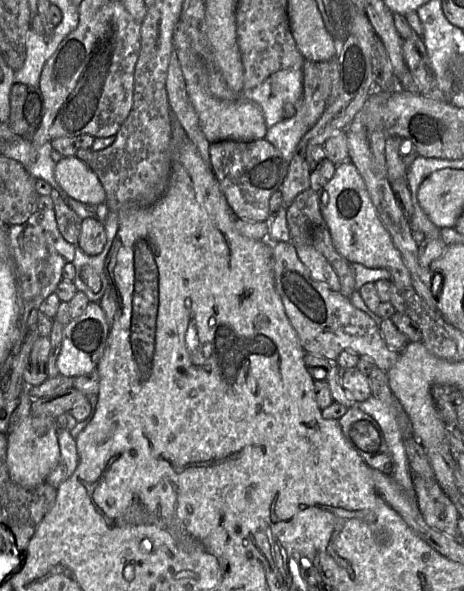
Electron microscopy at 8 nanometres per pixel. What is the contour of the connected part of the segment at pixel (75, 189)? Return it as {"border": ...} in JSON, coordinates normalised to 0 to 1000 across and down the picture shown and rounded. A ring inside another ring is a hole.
{"border":[[[164,264],[121,274],[116,299],[131,320],[157,337],[196,347],[226,342],[226,321],[205,291]]]}

